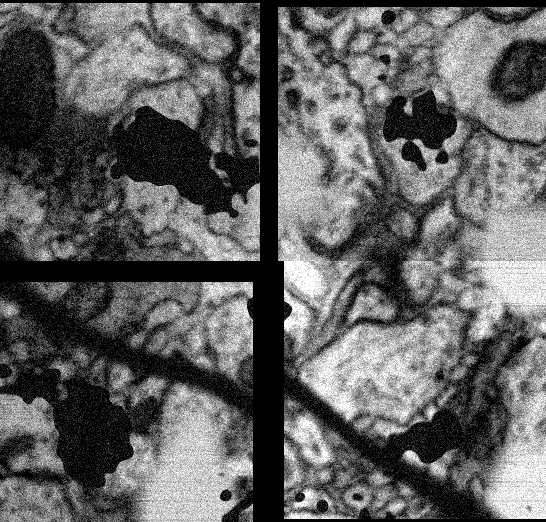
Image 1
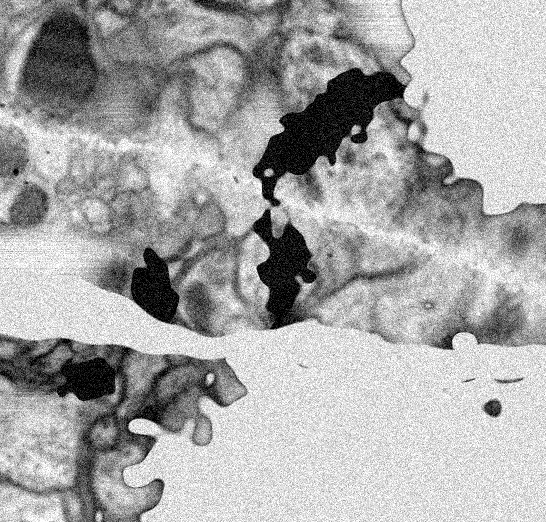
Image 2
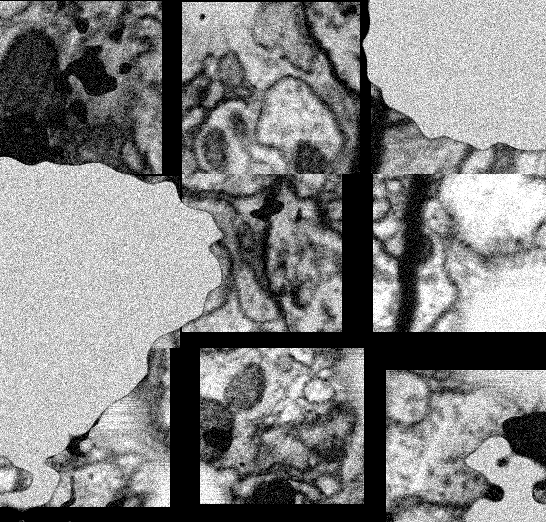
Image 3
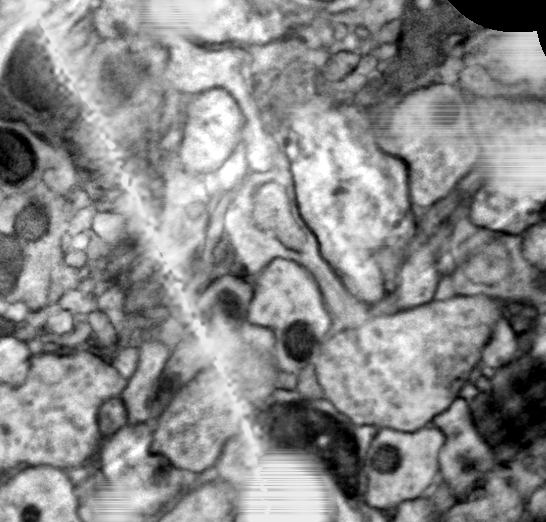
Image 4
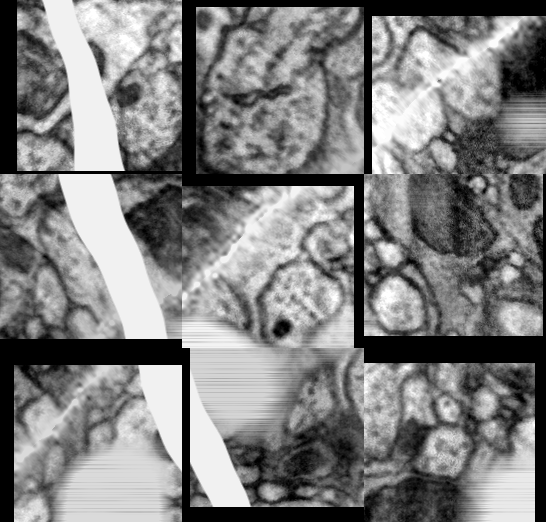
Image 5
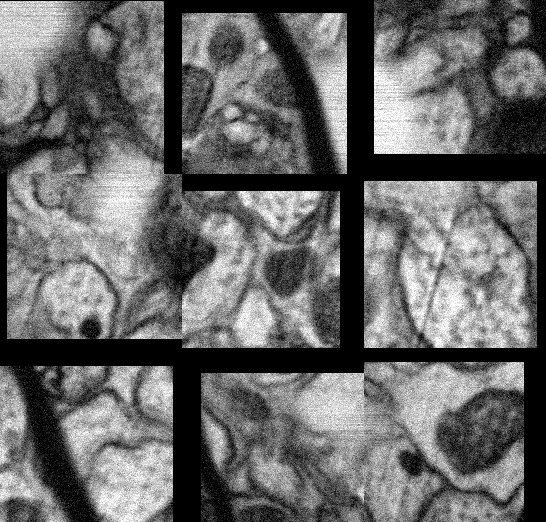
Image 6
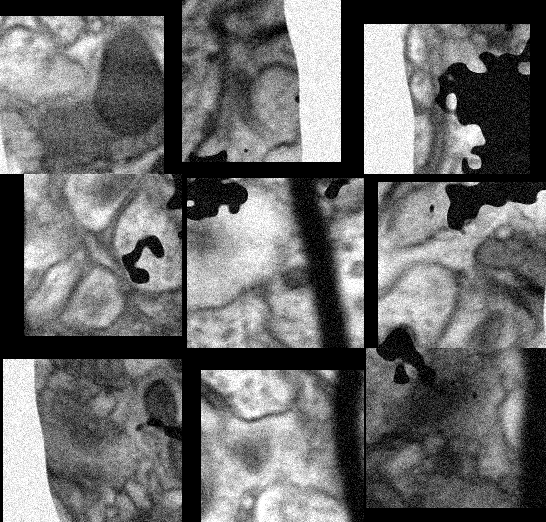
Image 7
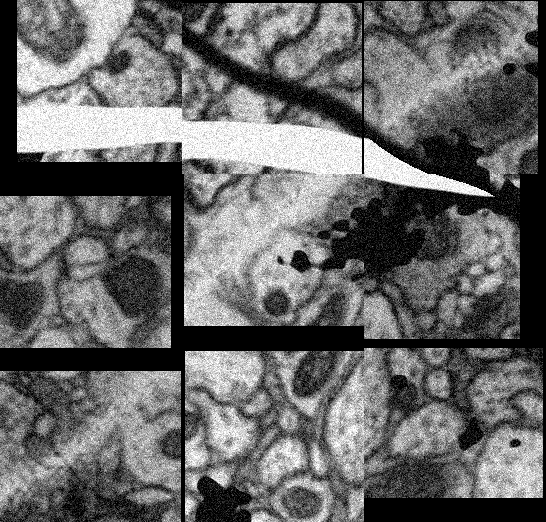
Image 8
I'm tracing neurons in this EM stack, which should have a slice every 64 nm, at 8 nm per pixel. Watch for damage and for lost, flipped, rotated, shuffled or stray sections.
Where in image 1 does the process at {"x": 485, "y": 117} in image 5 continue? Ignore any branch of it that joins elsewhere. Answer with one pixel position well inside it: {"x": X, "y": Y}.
{"x": 101, "y": 84}

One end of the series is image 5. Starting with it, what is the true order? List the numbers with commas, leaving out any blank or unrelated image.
5, 6, 8, 1, 7, 2, 3, 4

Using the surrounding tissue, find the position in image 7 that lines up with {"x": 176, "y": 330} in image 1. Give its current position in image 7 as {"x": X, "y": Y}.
{"x": 496, "y": 297}

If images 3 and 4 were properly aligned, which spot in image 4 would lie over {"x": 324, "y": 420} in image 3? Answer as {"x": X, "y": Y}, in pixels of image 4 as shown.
{"x": 110, "y": 250}

